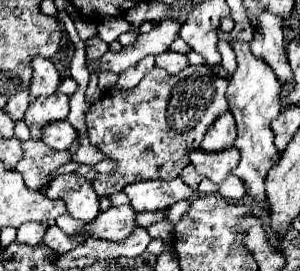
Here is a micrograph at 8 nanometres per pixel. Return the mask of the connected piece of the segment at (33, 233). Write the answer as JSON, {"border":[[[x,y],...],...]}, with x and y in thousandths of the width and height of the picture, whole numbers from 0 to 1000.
{"border":[[[80,823],[80,830],[60,845],[53,889],[60,889],[60,897],[127,904],[127,897],[140,897],[140,875],[147,875],[153,845],[160,845],[160,830],[147,830],[147,823]]]}

